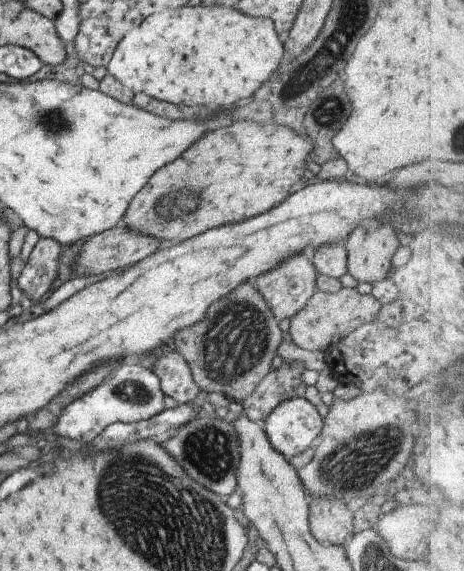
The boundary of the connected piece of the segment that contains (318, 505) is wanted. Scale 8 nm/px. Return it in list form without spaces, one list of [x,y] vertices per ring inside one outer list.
[[[309,497],[308,529],[319,543],[344,546],[353,536],[353,513],[338,498]]]

